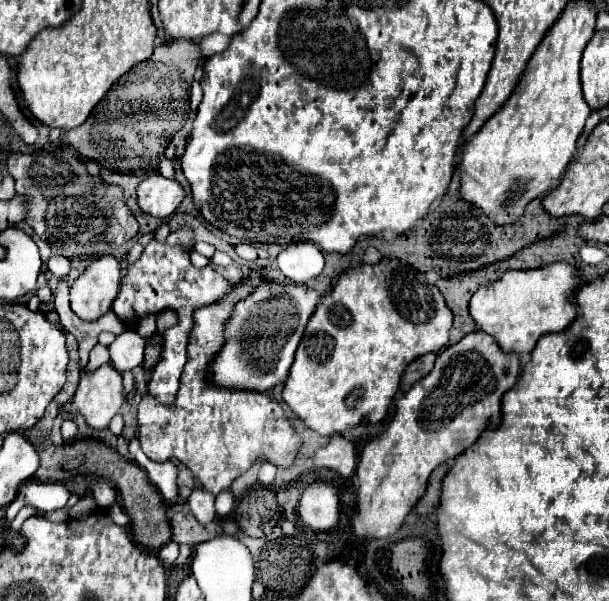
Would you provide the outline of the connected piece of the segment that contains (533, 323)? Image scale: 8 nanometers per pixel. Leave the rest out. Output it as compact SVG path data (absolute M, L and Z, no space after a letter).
M550 263L540 269L532 269L532 271L506 271L496 283L488 287L480 287L472 295L470 315L474 317L474 321L478 323L482 331L492 335L500 343L502 351L530 353L542 335L562 333L580 315L580 307L574 301L580 285L582 285L582 273L570 263Z

